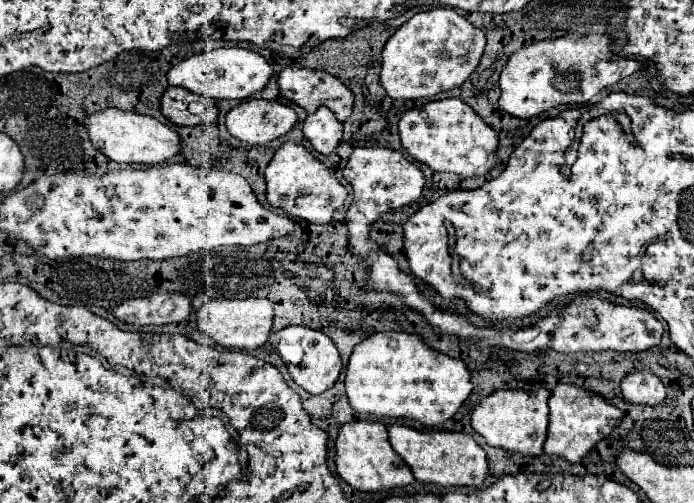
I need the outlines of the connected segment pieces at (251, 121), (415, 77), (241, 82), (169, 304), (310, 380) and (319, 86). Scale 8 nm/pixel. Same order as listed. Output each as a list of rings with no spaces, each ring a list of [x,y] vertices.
[[[246,101],[230,109],[226,115],[228,131],[248,143],[248,145],[266,145],[282,135],[286,135],[298,115],[292,107],[278,101]]]
[[[438,7],[416,13],[384,45],[380,85],[392,99],[426,99],[462,85],[484,53],[484,31],[454,9]]]
[[[222,47],[192,55],[168,71],[168,85],[184,87],[192,93],[200,93],[212,99],[246,99],[258,91],[262,91],[272,77],[272,65],[256,51],[242,47]]]
[[[156,293],[142,299],[128,299],[114,307],[112,315],[132,325],[180,323],[190,315],[190,299],[180,293]]]
[[[290,325],[290,327],[284,327],[282,331],[274,333],[274,339],[276,339],[278,355],[282,357],[292,379],[302,389],[306,389],[312,395],[318,395],[336,383],[336,379],[342,371],[342,361],[340,361],[340,353],[338,353],[336,345],[330,341],[328,335],[320,333],[318,329],[304,327],[304,325]]]
[[[286,67],[278,75],[280,93],[306,109],[308,113],[314,113],[318,107],[326,105],[330,107],[338,121],[346,121],[354,107],[354,95],[352,91],[334,75],[328,71],[314,71],[314,69],[298,69],[298,67]]]

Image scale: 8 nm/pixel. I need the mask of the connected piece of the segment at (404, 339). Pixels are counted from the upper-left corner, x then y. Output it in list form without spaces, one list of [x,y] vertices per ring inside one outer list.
[[[380,331],[360,341],[350,355],[344,383],[350,405],[358,413],[406,417],[426,427],[450,419],[474,387],[464,361],[434,351],[420,335],[406,331]]]

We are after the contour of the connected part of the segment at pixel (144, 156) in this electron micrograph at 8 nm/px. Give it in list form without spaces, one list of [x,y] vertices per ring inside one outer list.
[[[106,109],[100,113],[90,115],[84,121],[92,145],[104,153],[108,159],[118,163],[140,163],[140,165],[158,165],[162,161],[168,161],[176,153],[180,153],[182,143],[176,131],[160,123],[158,119],[150,115],[138,115],[128,113],[122,109]]]

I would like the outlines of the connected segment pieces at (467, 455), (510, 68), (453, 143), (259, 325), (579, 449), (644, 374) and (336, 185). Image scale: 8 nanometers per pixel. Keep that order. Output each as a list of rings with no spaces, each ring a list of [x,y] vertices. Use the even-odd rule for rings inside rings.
[[[390,425],[388,437],[392,449],[404,459],[420,483],[434,483],[440,487],[482,487],[488,475],[488,461],[484,449],[466,433],[456,431],[418,431],[408,425]]]
[[[564,35],[558,39],[544,39],[510,55],[500,73],[502,95],[498,105],[512,117],[532,119],[552,107],[588,103],[602,89],[638,69],[638,61],[616,57],[610,51],[610,39],[606,35]]]
[[[460,99],[430,101],[420,109],[406,111],[398,123],[402,147],[434,171],[450,171],[460,177],[478,177],[498,163],[498,133],[484,123],[472,107]]]
[[[220,299],[206,303],[198,311],[198,329],[226,349],[258,349],[268,341],[272,317],[272,303],[268,299]]]
[[[556,385],[548,399],[548,407],[550,423],[544,453],[564,457],[570,463],[578,463],[592,447],[598,445],[598,441],[608,437],[622,419],[622,411],[618,407],[610,405],[602,395],[586,391],[580,385]]]
[[[648,369],[642,371],[630,371],[622,379],[622,395],[630,403],[642,403],[642,405],[658,405],[666,397],[666,389],[658,375],[654,375]]]
[[[284,143],[272,157],[266,167],[266,199],[272,207],[280,207],[288,211],[292,217],[306,219],[308,223],[326,225],[332,221],[332,213],[342,207],[346,199],[344,185],[330,173],[330,169],[320,163],[304,145],[300,143]]]

